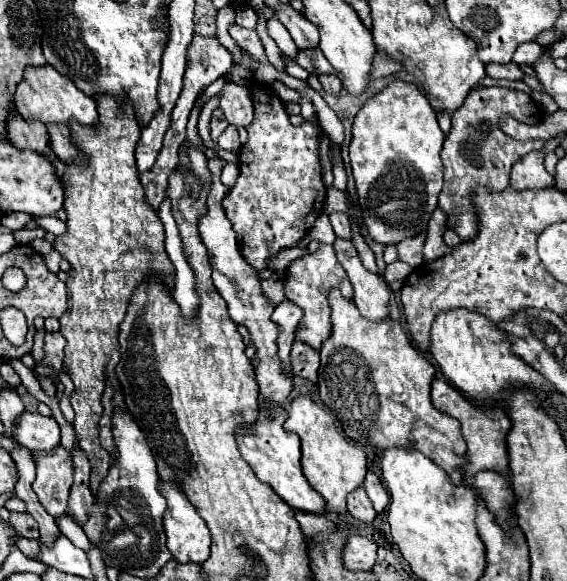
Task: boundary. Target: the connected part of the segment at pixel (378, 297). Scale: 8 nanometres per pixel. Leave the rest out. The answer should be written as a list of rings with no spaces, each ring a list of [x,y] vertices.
[[[338,238],[334,242],[334,250],[336,250],[338,262],[342,264],[342,268],[350,278],[350,284],[354,286],[354,304],[358,306],[360,314],[372,322],[386,320],[390,314],[390,308],[388,308],[390,290],[384,278],[380,274],[370,274],[362,266],[358,252],[350,240]]]

